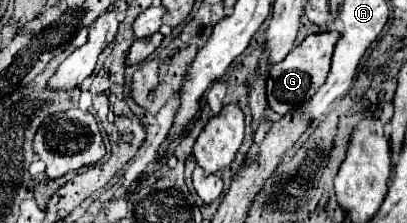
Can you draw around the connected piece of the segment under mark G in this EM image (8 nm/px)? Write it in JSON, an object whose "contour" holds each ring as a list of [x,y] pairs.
{"contour":[[[323,31],[323,33],[309,35],[309,37],[305,37],[305,41],[299,47],[295,47],[285,57],[285,61],[271,67],[269,81],[267,81],[267,101],[275,113],[279,113],[279,115],[289,113],[297,105],[301,105],[309,97],[313,97],[313,93],[317,93],[317,89],[321,85],[325,85],[329,69],[331,69],[333,49],[339,39],[341,39],[339,31]]]}

